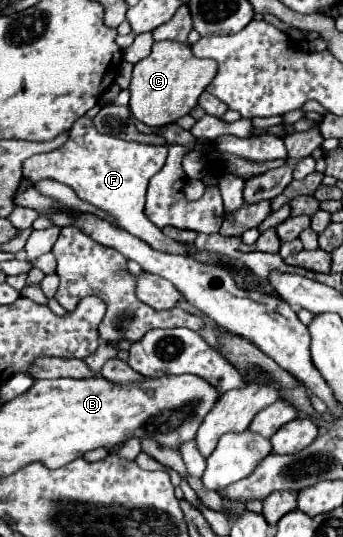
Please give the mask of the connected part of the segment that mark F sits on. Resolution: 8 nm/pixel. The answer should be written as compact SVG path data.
M80 117L72 125L72 129L68 133L68 141L62 147L58 147L50 153L34 155L22 163L22 177L32 181L32 183L38 183L44 179L54 179L58 183L64 183L64 185L72 187L74 193L82 201L114 215L122 229L126 229L128 233L132 233L138 239L142 239L144 243L148 243L152 249L172 253L172 255L188 255L188 257L194 257L196 261L206 263L206 265L228 267L238 285L242 285L246 289L262 291L264 295L278 297L274 287L270 287L268 281L250 277L246 273L246 267L240 261L234 261L234 259L230 259L222 253L216 253L216 251L206 251L206 249L198 249L194 245L178 243L174 239L168 239L158 227L152 227L150 219L142 213L144 211L144 197L146 197L146 187L148 187L150 177L156 171L160 171L160 167L164 165L166 151L168 149L164 145L144 145L144 143L124 141L124 139L118 139L112 135L102 135L96 131L92 119Z

